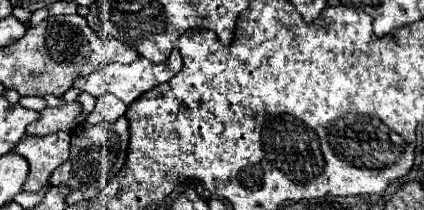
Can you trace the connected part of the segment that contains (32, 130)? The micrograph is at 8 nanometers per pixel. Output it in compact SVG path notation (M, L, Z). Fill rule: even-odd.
M74 100L62 108L44 108L40 112L40 120L28 126L28 134L32 136L48 136L60 130L70 132L78 124L78 116L82 114L82 106Z

